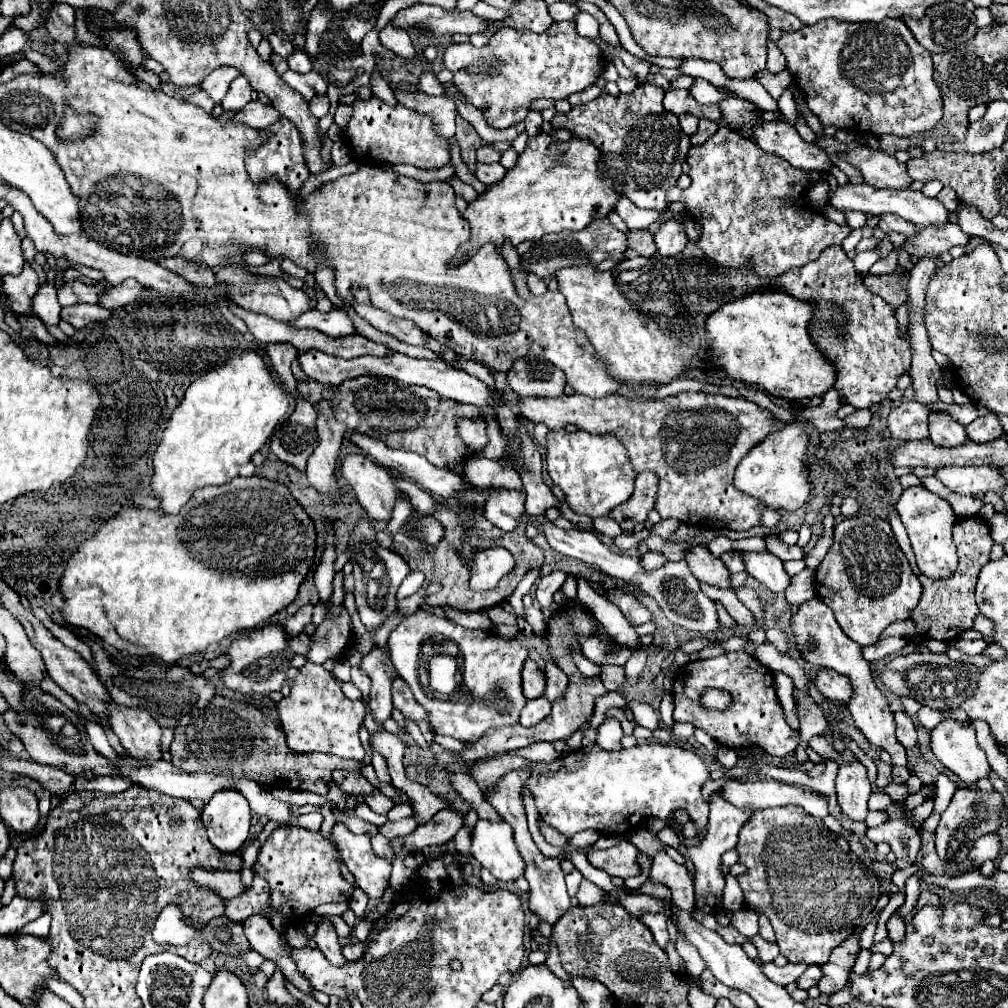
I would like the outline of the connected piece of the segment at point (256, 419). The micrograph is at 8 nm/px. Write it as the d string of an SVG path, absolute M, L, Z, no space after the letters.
M244 351L242 355L230 359L228 363L210 369L202 377L198 377L184 393L184 399L174 409L164 437L154 453L154 477L152 477L152 491L160 499L160 507L164 513L176 513L196 489L208 485L224 485L232 481L240 467L246 465L254 453L258 453L264 443L270 439L274 429L284 421L288 415L288 393L276 381L264 357L258 351Z

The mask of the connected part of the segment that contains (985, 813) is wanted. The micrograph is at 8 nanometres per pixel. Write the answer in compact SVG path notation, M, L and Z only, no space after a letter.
M958 787L948 809L942 813L940 825L936 829L936 851L942 861L954 861L960 863L968 857L968 849L972 849L972 841L976 837L982 837L984 833L994 833L1002 825L1002 815L1004 815L1004 797L1000 791L986 793L978 787Z

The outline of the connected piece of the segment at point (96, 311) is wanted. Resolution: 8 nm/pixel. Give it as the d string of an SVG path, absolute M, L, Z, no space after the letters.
M78 303L76 309L62 309L60 313L60 319L68 321L72 327L80 329L80 327L86 327L88 323L92 321L108 321L112 317L112 311L100 307L100 305L90 305L90 303Z

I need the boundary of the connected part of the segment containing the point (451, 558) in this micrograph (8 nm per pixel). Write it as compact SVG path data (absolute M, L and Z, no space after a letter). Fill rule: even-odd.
M464 479L462 499L448 499L448 501L436 503L434 513L428 513L428 515L436 517L436 521L440 521L444 525L444 541L440 541L440 545L436 545L432 549L428 549L428 545L420 545L420 541L416 541L416 537L404 539L400 535L400 531L394 535L392 551L400 553L412 571L420 571L426 575L428 581L436 581L442 585L438 595L430 597L430 605L450 605L458 611L490 609L494 605L500 605L502 601L506 601L512 595L512 591L516 589L516 585L520 583L520 579L526 575L528 569L542 567L542 563L544 563L542 549L538 549L532 541L528 541L528 537L524 533L524 527L526 527L524 521L520 521L520 525L510 533L488 523L488 519L484 517L484 499L488 499L490 489L496 491L496 487L476 487ZM486 547L506 547L514 555L516 567L512 573L508 573L508 577L504 577L500 581L500 585L496 585L496 589L490 589L490 591L468 589L468 577L472 573L468 573L468 565L460 563L460 553L464 553L464 557L472 557L472 553L476 549L486 549Z

